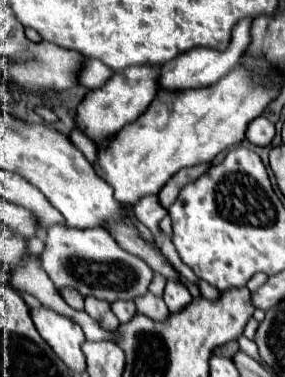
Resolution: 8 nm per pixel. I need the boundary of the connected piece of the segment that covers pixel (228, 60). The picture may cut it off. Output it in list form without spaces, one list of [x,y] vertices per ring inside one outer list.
[[[241,19],[233,27],[233,35],[231,35],[231,43],[229,43],[227,51],[211,51],[205,47],[195,47],[195,51],[185,51],[183,55],[177,55],[171,63],[165,63],[161,69],[161,89],[181,91],[181,89],[191,89],[191,87],[209,87],[209,85],[217,83],[223,75],[227,75],[239,63],[241,55],[249,47],[251,23],[253,23],[253,19]]]

